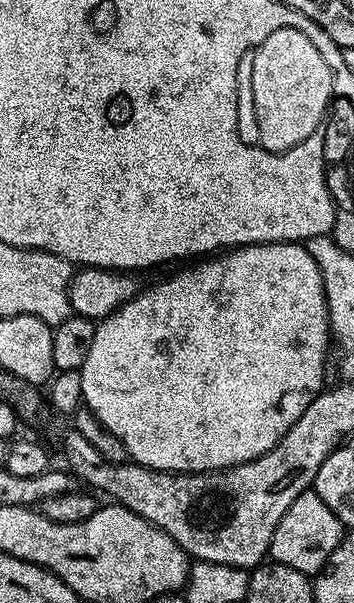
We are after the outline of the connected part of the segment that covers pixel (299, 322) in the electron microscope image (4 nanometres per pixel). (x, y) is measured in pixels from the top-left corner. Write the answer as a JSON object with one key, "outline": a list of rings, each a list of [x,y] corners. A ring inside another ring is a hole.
{"outline":[[[278,241],[272,245],[245,245],[220,252],[210,259],[200,260],[192,269],[183,269],[156,285],[135,294],[132,301],[124,301],[121,308],[102,318],[95,326],[93,347],[85,359],[81,375],[83,405],[121,443],[125,443],[128,458],[136,465],[160,469],[166,473],[213,473],[249,463],[269,451],[305,415],[305,407],[323,392],[323,371],[327,367],[327,344],[333,341],[330,313],[327,310],[327,286],[317,267],[317,259],[309,255],[306,244]]]}

